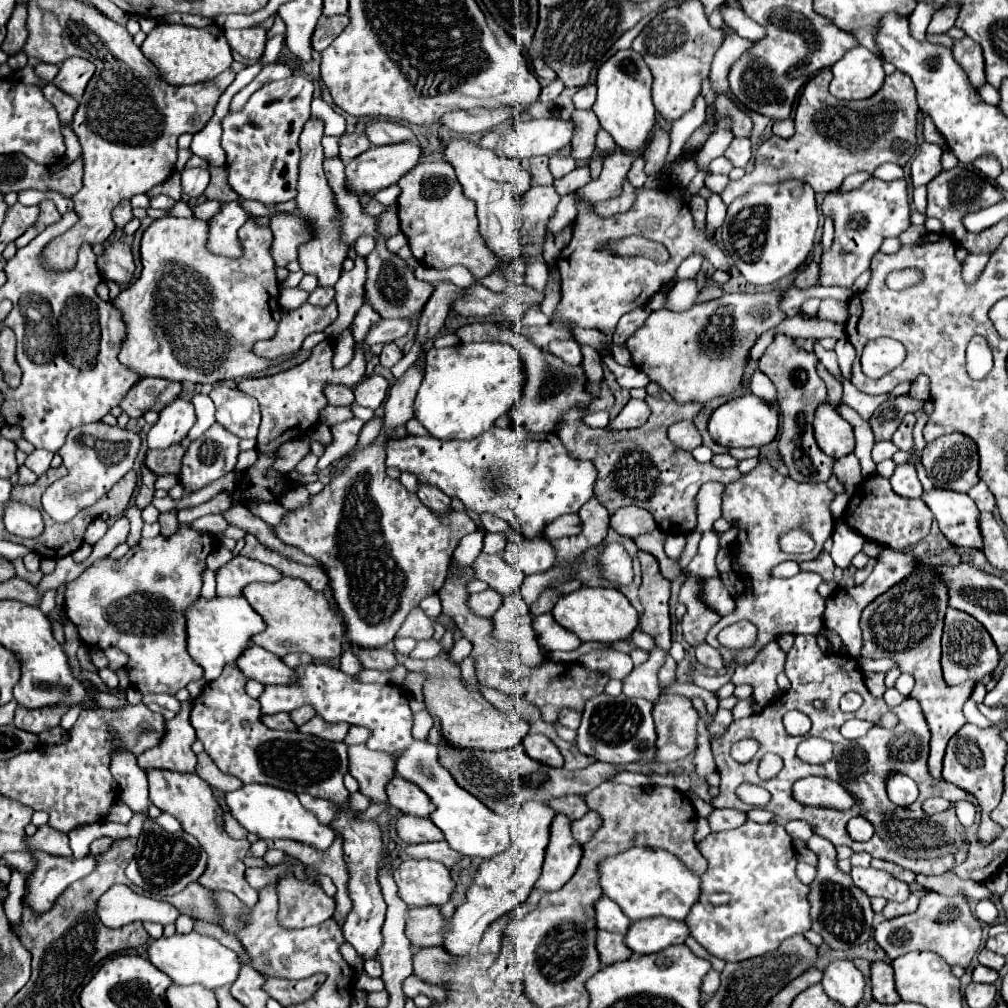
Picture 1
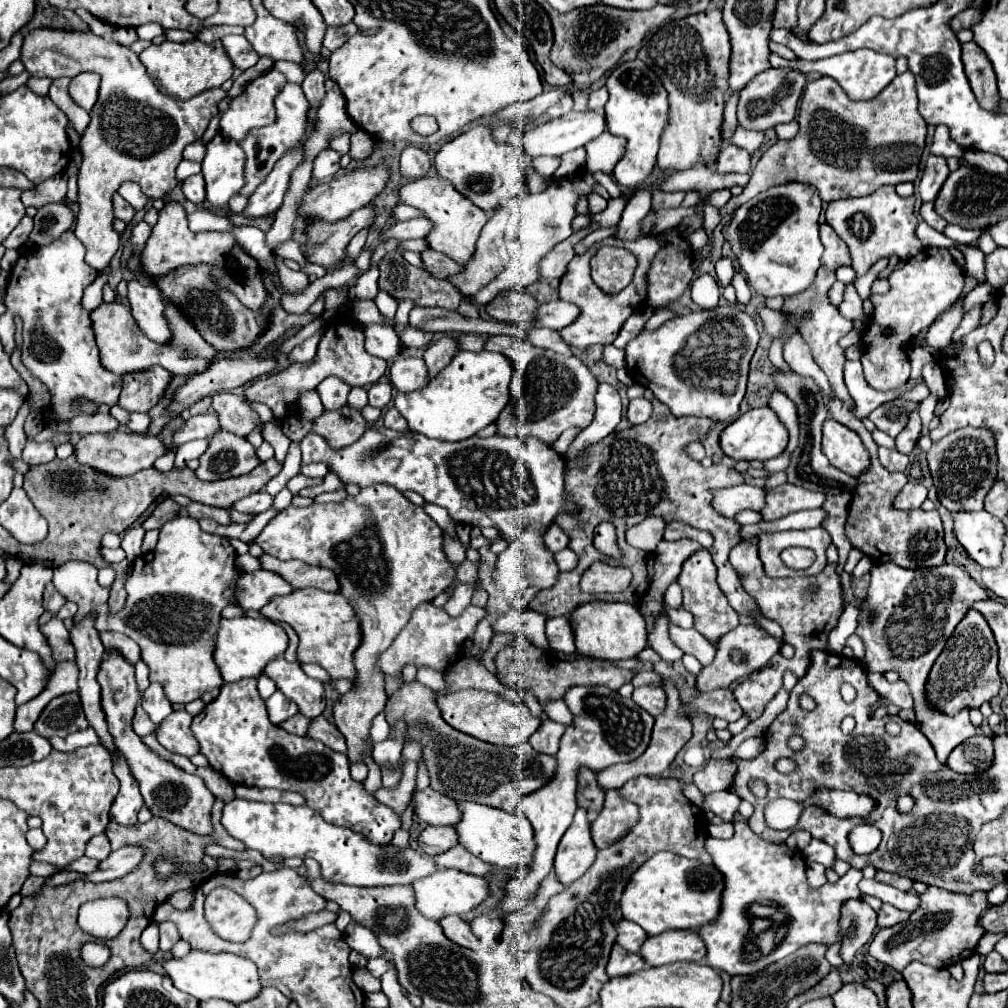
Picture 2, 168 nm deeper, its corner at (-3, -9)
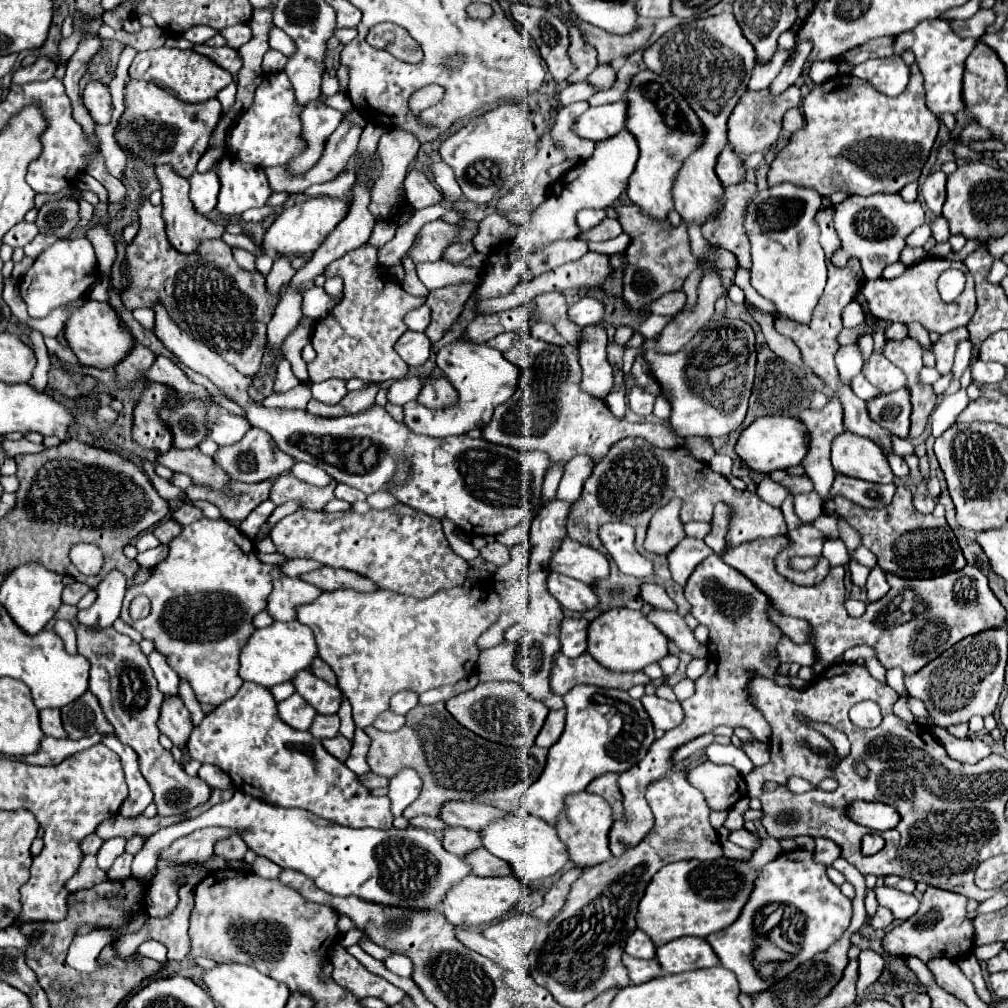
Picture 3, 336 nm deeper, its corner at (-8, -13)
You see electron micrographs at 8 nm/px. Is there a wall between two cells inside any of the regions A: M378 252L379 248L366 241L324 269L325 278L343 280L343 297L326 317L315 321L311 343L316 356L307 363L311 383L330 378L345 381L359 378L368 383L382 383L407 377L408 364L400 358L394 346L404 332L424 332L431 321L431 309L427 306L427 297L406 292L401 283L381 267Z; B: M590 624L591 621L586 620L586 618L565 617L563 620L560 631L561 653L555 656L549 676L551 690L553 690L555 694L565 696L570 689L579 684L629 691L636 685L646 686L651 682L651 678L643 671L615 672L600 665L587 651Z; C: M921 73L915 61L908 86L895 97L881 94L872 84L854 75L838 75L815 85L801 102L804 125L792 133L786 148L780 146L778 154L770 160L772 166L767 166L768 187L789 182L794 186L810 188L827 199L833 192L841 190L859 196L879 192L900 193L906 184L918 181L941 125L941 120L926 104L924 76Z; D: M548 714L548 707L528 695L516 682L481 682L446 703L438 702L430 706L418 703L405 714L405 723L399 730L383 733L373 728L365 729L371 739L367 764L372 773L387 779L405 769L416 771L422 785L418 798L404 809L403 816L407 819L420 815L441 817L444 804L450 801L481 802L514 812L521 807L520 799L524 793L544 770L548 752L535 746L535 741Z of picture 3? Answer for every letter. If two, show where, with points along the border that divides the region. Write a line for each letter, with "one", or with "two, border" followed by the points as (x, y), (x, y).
A: two, border (426, 303), (424, 302), (418, 307), (412, 308), (403, 316), (403, 324), (407, 330)
B: two, border (586, 651), (575, 657), (568, 657), (561, 653)
C: one
D: two, border (445, 703), (447, 711), (461, 725), (485, 739), (521, 748), (534, 746)

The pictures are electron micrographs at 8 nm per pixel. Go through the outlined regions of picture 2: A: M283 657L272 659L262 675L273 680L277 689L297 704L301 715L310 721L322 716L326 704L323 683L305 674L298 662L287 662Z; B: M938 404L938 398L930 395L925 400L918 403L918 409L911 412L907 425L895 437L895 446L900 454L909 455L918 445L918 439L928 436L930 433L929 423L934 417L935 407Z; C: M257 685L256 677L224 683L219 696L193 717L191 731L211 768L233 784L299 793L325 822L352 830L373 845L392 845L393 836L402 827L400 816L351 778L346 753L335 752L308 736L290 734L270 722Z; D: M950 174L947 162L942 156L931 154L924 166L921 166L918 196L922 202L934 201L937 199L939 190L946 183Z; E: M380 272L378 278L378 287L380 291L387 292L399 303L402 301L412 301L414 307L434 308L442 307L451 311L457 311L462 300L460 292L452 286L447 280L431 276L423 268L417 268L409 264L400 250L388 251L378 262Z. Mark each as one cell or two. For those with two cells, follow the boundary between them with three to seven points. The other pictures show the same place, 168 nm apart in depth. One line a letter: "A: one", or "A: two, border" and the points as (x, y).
A: one
B: two, border (918, 409), (918, 416), (921, 420), (919, 438)
C: one
D: one
E: one

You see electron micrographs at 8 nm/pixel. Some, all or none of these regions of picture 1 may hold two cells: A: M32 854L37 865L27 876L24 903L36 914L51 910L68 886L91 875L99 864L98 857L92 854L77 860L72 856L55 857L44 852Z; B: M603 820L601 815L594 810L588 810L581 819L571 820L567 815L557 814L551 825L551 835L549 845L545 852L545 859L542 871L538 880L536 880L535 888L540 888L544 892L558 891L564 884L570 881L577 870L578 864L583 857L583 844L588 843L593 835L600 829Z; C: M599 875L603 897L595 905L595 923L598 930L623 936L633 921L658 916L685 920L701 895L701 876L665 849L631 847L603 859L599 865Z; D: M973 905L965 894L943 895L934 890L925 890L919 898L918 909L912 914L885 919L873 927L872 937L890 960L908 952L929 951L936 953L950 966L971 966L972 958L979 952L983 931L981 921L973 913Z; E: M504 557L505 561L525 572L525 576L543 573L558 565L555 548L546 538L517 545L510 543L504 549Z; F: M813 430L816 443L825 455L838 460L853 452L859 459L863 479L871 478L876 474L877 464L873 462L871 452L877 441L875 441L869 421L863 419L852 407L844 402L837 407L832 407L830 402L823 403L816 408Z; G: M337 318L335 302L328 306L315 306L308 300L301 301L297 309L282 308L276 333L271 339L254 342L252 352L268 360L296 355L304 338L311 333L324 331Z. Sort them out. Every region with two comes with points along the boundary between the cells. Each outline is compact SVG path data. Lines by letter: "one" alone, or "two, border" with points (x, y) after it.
A: one
B: two, border (573, 820), (570, 824), (571, 834), (577, 842), (582, 844)
C: two, border (603, 895), (608, 896), (632, 921)
D: one
E: one
F: two, border (835, 407), (835, 410), (852, 427), (854, 437), (853, 452)
G: one

